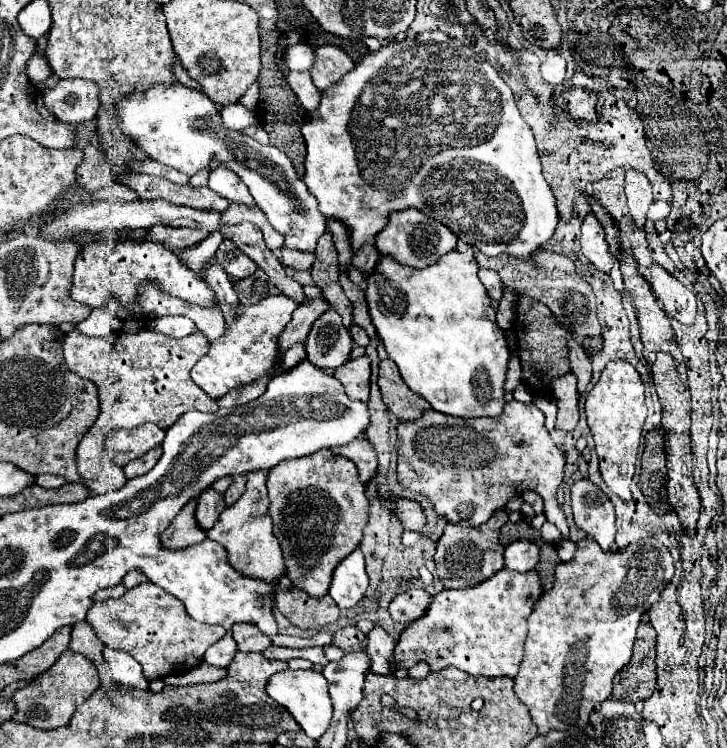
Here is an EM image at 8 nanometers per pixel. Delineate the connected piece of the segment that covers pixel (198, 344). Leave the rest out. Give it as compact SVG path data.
M140 329L140 333L112 333L108 337L84 337L78 331L70 331L64 339L64 359L68 369L72 369L74 373L78 373L84 379L90 379L94 385L98 385L98 393L100 393L100 415L96 419L96 423L92 425L92 429L84 435L84 439L78 445L78 473L82 475L82 479L86 481L86 487L94 493L110 493L114 489L120 489L126 483L124 471L108 457L108 453L104 451L104 439L120 427L132 429L136 425L142 423L156 423L162 429L168 429L170 425L174 425L174 421L184 415L190 409L198 409L202 413L216 413L218 405L216 401L212 401L190 377L192 367L204 357L204 353L208 353L208 339L196 331L184 339L172 339L168 335L162 333L154 333L150 329Z

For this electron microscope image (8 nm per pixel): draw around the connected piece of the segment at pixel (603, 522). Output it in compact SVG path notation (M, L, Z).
M588 479L572 485L572 511L576 525L596 539L604 551L610 549L616 535L616 513L610 499Z

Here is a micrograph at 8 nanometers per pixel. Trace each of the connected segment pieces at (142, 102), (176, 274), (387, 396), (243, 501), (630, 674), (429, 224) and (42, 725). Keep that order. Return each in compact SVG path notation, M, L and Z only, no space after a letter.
M182 83L170 87L156 85L146 93L122 99L110 111L116 115L122 133L128 135L150 159L162 165L174 167L192 177L200 169L208 169L212 159L226 163L248 185L256 205L264 211L270 225L284 237L286 249L302 253L316 251L318 239L326 233L328 219L318 211L316 199L296 175L286 153L272 145L260 145L238 131L224 129L220 113L204 93L192 91Z
M102 241L102 243L90 243L82 249L82 255L76 257L76 269L72 279L70 297L78 303L84 303L88 307L102 307L112 295L118 295L120 303L128 307L130 311L138 311L136 305L136 287L142 281L156 281L162 285L162 289L174 297L180 297L184 301L196 303L196 305L218 305L214 293L208 289L208 285L198 279L190 269L182 265L182 261L164 245L160 243L132 243L124 241Z
M392 359L380 361L378 385L388 411L394 413L398 419L418 419L422 411L430 409L426 399L408 389Z
M260 471L248 477L246 493L232 507L222 511L218 523L208 531L208 539L218 541L226 553L228 563L244 577L252 577L256 581L268 581L270 585L280 583L284 577L284 553L280 549L280 541L272 533L272 519L268 517L268 493L266 493L266 473Z
M650 621L638 627L632 661L614 677L612 697L618 701L638 703L652 695L656 685L656 631Z
M404 209L400 213L390 215L388 227L376 235L376 249L380 251L382 257L392 257L400 265L424 269L440 261L444 253L456 249L456 241L458 237L440 221L434 221L432 217L424 217L424 213L416 213L416 209Z
M68 649L60 655L56 665L52 665L52 669L44 671L28 687L14 693L14 703L16 703L14 719L42 731L64 727L68 725L76 707L84 703L96 691L98 685L100 685L100 677L94 663L82 653L74 653L72 649Z

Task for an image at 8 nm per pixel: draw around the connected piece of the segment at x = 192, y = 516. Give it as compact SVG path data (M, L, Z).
M198 497L188 501L188 505L184 505L184 509L172 519L170 527L162 533L162 543L166 547L180 549L180 547L188 547L206 539L206 531L200 529L196 521L196 501Z

